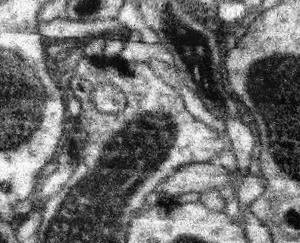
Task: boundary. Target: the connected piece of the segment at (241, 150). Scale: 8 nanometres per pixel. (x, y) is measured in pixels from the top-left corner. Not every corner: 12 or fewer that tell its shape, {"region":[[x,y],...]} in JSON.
{"region":[[223,119],[232,140],[237,166],[251,172],[257,148],[251,124]]}

